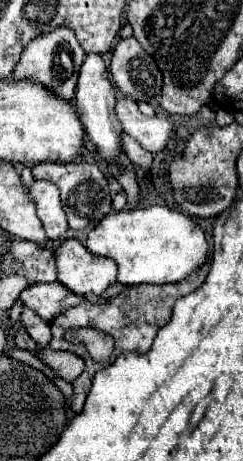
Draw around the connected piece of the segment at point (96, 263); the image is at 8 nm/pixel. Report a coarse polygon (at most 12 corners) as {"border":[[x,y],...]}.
{"border":[[79,240],[55,248],[57,280],[71,292],[101,296],[117,264]]}

